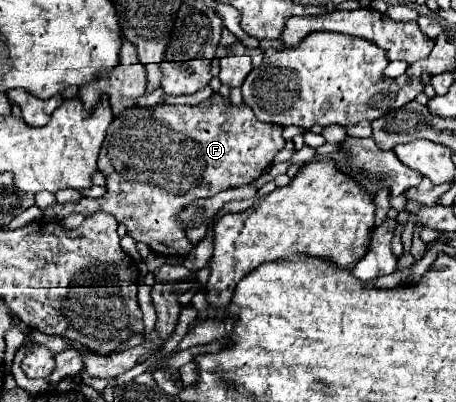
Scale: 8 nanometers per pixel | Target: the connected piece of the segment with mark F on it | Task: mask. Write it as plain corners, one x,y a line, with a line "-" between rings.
213,95
199,105
155,105
155,107
129,107
121,115
113,117
107,127
105,141
97,159
99,171
105,175
107,193
99,199
79,199
75,203
55,203
43,211
47,219
63,219
69,213
91,215
97,209
111,213
119,223
127,227
127,235
135,241
149,245
153,253
187,257
193,245
185,237
181,223
177,223
177,213
199,197
213,197
221,191
253,183
273,161
275,153
283,149
285,139
281,137
281,127
271,123
261,123
255,119
253,111
243,105
233,105
223,101
221,95

